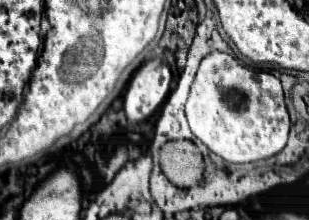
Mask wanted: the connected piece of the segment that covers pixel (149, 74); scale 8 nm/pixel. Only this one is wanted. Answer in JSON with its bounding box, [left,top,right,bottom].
[125,59,171,121]

